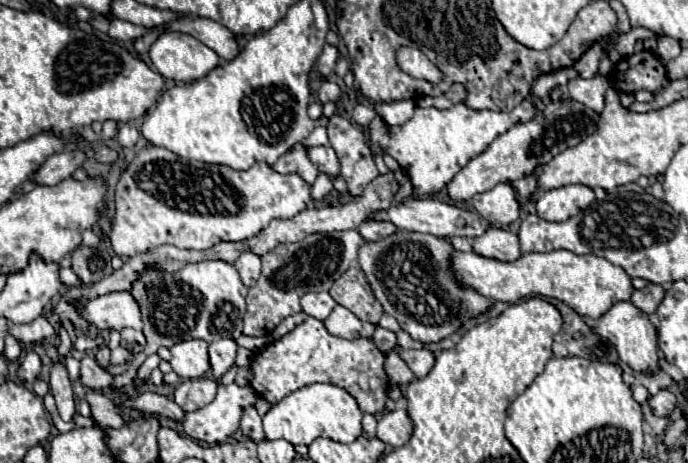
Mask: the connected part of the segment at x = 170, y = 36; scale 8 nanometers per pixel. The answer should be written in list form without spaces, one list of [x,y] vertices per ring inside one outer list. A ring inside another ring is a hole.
[[[162,33],[150,47],[154,69],[172,81],[192,81],[210,73],[220,57],[186,33]]]

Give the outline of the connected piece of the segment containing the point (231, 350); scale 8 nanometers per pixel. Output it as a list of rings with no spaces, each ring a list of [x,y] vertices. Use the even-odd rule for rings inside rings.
[[[220,339],[210,343],[210,365],[212,365],[212,373],[216,379],[220,379],[232,365],[236,359],[236,341],[234,339]]]

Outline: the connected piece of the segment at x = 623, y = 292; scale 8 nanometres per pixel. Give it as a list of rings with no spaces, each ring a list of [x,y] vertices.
[[[566,249],[550,251],[550,253],[524,253],[520,259],[512,263],[504,263],[498,259],[482,257],[474,251],[462,253],[454,251],[450,257],[450,269],[454,271],[456,281],[462,287],[470,287],[490,301],[518,303],[526,297],[544,295],[564,301],[578,315],[586,319],[600,319],[614,303],[628,301],[634,293],[634,285],[630,275],[612,265],[610,261],[594,255],[576,255]]]

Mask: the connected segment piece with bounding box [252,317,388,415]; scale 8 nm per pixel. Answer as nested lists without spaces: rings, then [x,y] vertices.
[[[306,317],[290,333],[270,343],[252,357],[252,387],[270,405],[278,403],[286,395],[312,385],[312,383],[332,383],[346,389],[360,405],[364,413],[380,415],[386,409],[388,377],[384,373],[384,353],[374,345],[372,339],[340,339],[326,331],[324,323]]]

